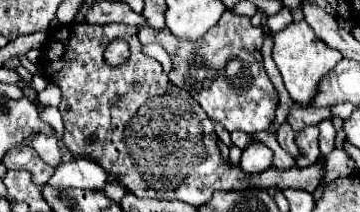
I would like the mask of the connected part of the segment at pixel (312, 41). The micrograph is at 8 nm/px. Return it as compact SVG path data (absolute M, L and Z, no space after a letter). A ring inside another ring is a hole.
M304 20L292 22L284 30L274 34L272 58L282 74L282 80L284 80L284 86L286 86L290 98L298 106L308 106L314 100L320 80L342 60L340 52L328 48L320 38L316 38L312 28Z

